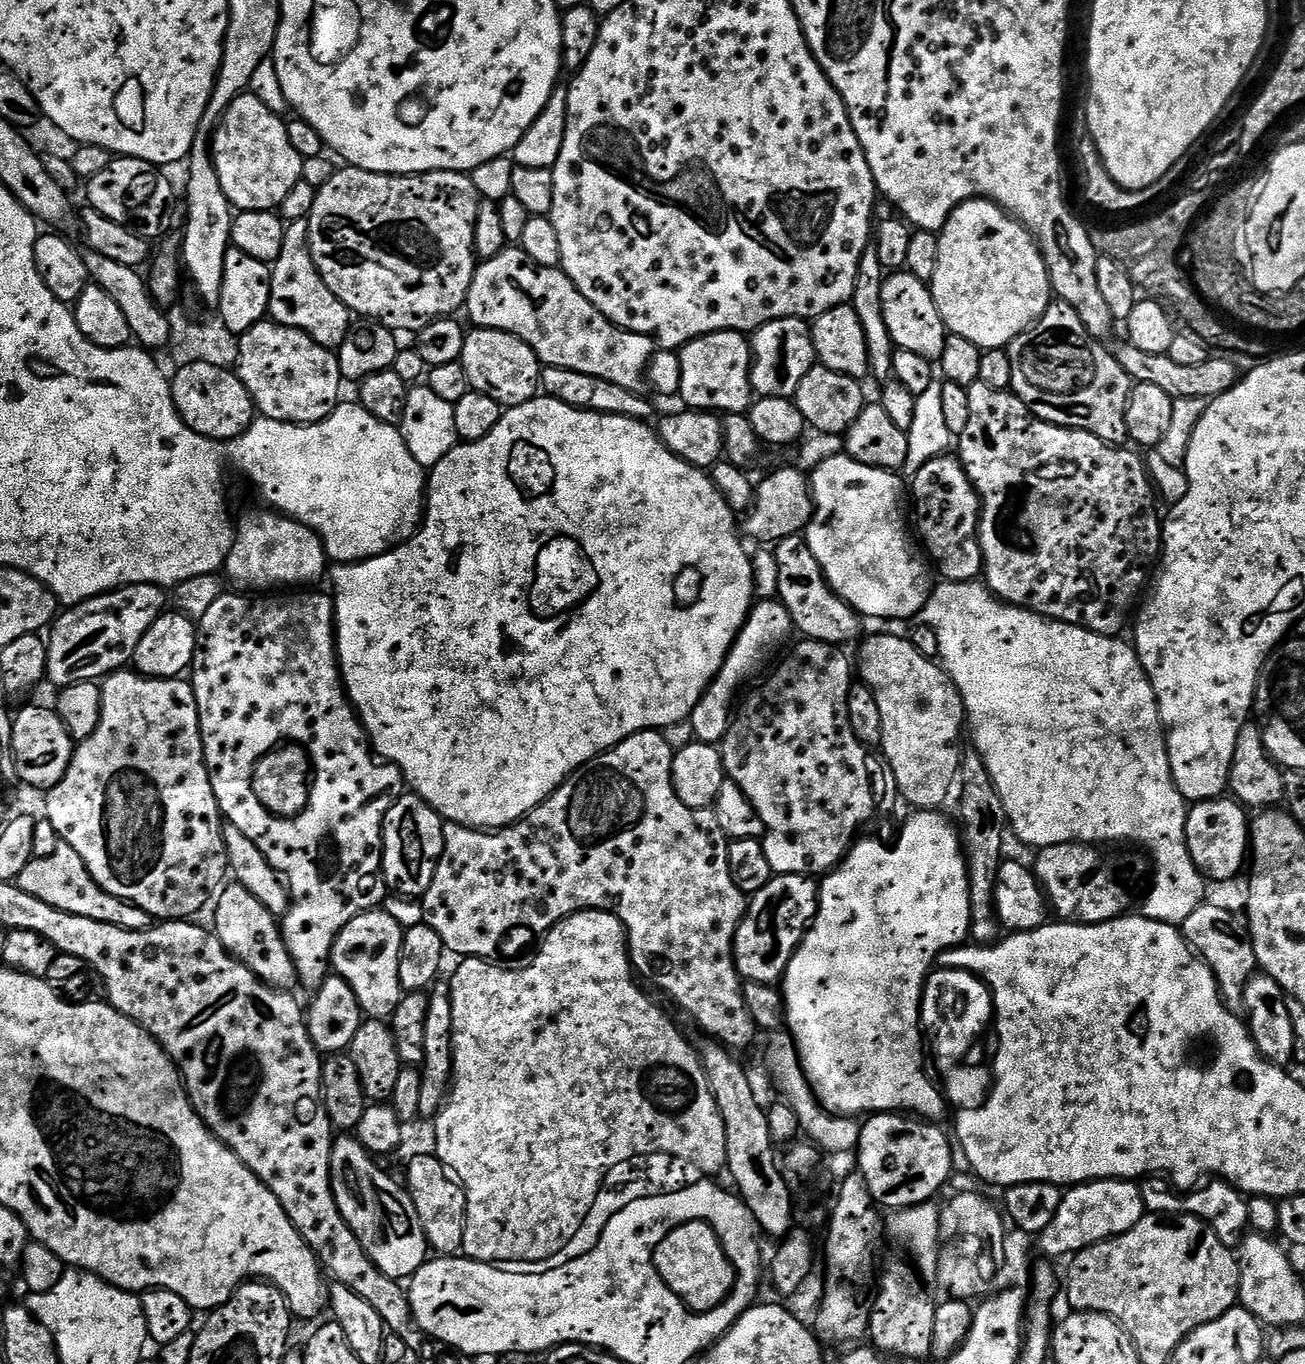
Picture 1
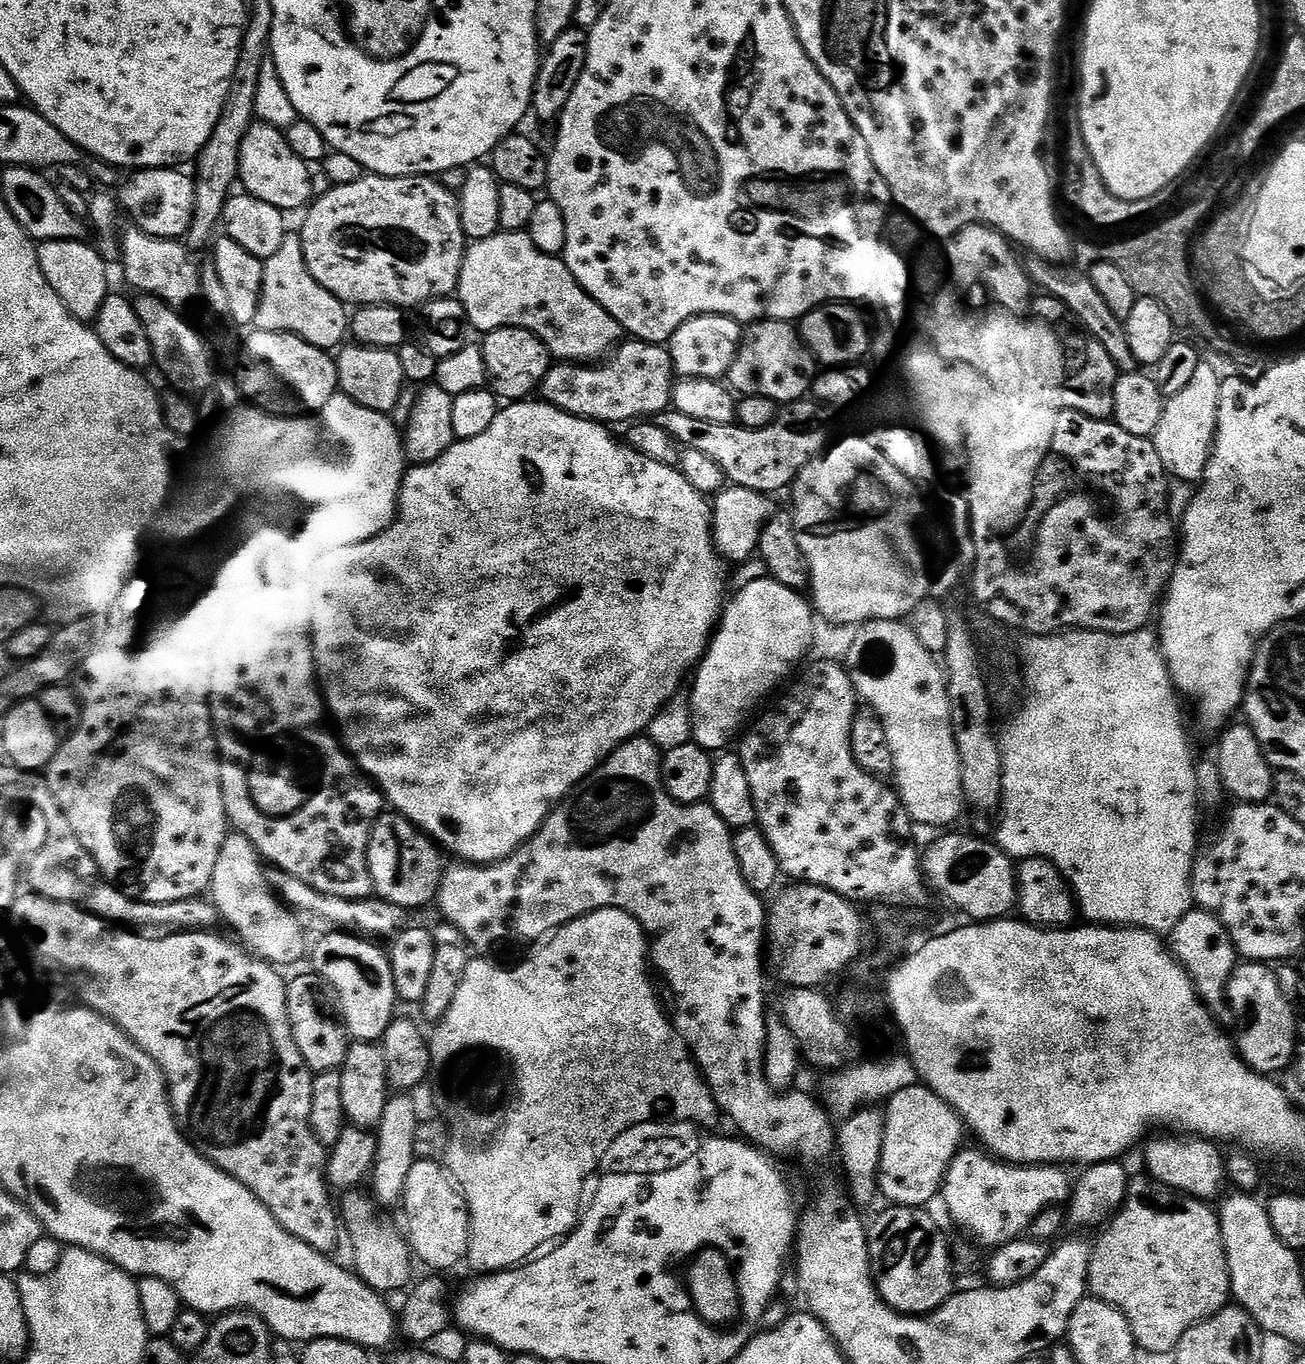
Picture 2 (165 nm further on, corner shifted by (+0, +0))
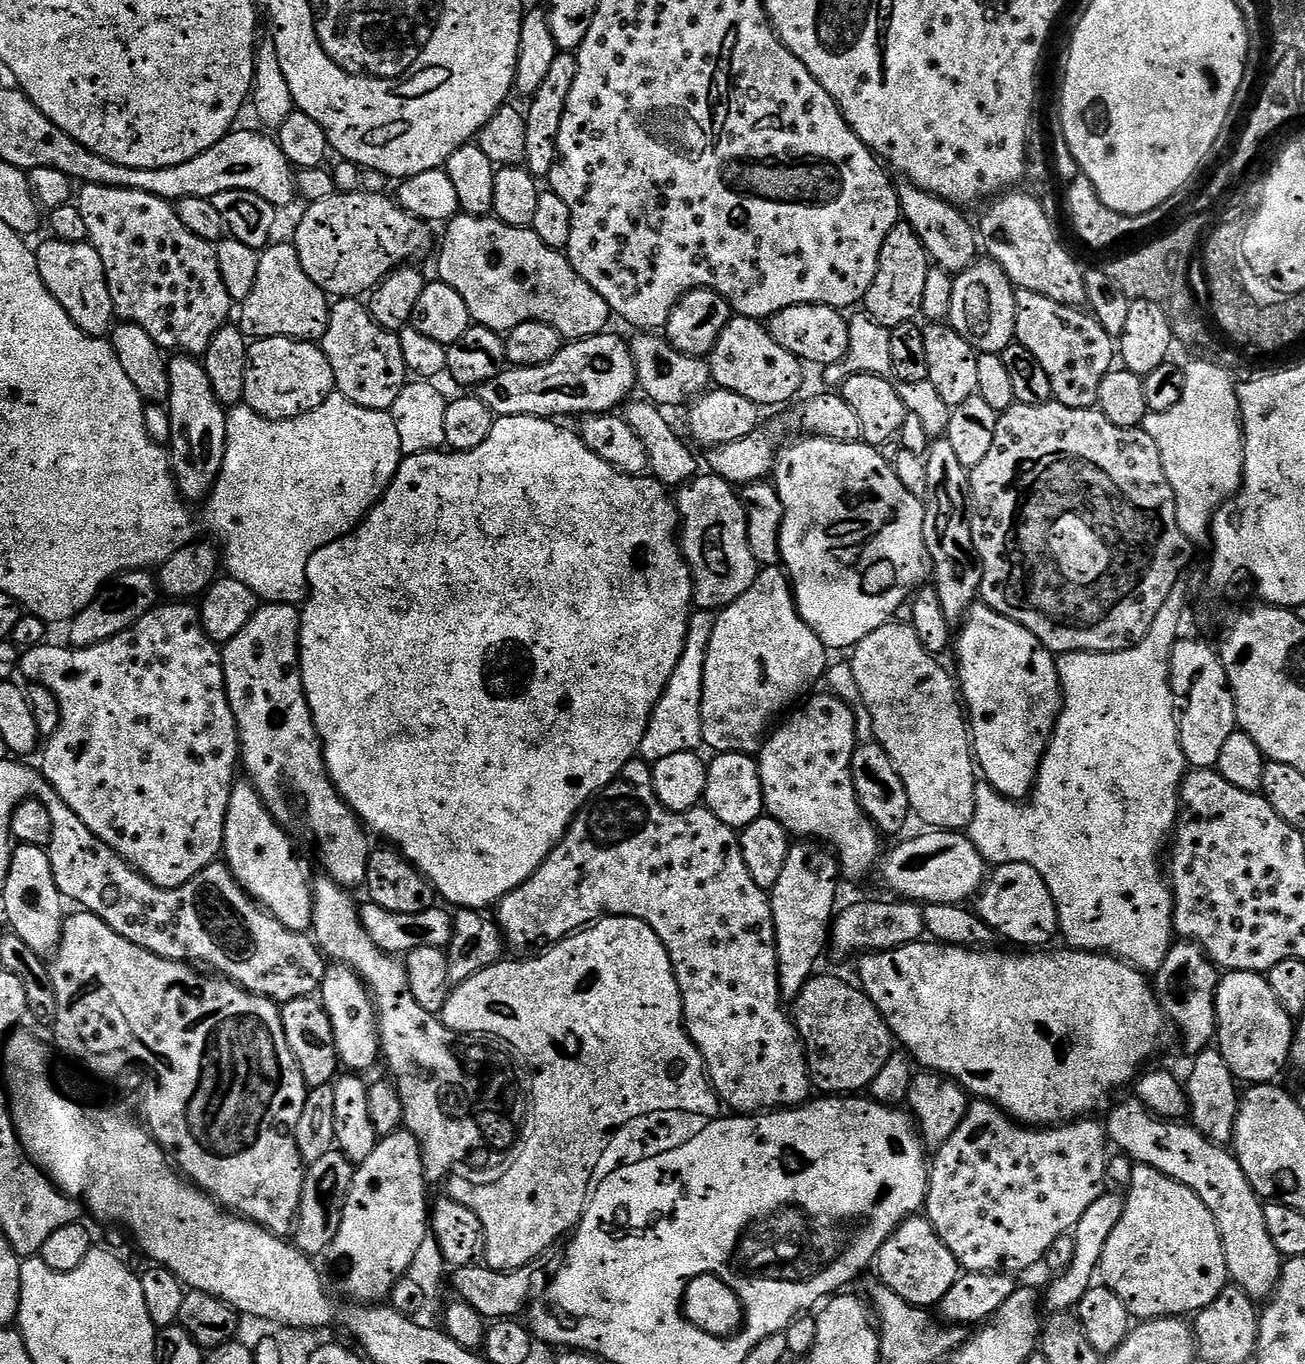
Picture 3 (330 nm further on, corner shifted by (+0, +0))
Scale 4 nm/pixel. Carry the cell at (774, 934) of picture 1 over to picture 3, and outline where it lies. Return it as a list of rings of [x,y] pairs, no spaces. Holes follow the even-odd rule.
[[[892,898],[889,904],[884,900],[864,900],[842,912],[833,919],[830,933],[831,947],[840,952],[890,952],[893,948],[917,943],[926,932],[923,909],[903,898]]]

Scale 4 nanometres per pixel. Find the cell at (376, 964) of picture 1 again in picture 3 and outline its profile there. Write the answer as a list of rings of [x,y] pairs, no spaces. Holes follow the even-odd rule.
[[[333,963],[325,967],[324,980],[320,984],[318,999],[324,1005],[334,1026],[334,1042],[340,1055],[340,1063],[345,1069],[356,1074],[364,1074],[381,1059],[380,1026],[376,1019],[376,1005],[368,995],[368,987],[360,975],[344,964]]]

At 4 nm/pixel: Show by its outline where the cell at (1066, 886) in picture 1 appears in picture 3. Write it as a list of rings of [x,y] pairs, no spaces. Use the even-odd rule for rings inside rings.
[[[997,864],[987,873],[983,887],[974,900],[974,911],[997,937],[1021,944],[1024,950],[1040,950],[1060,931],[1060,911],[1056,908],[1050,886],[1042,882],[1042,874],[1029,864]]]

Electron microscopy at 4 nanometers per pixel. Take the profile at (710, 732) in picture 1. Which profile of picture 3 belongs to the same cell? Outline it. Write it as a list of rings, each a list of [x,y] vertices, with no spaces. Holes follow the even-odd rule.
[[[780,566],[765,567],[757,574],[754,586],[717,616],[702,690],[703,747],[713,748],[716,754],[756,754],[772,715],[787,704],[795,705],[811,684],[825,679],[830,652],[800,616],[792,585]]]

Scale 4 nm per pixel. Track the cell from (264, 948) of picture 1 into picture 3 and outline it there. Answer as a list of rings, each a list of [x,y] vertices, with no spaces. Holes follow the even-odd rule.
[[[237,783],[230,794],[230,802],[226,810],[224,823],[224,846],[222,849],[223,863],[232,871],[232,877],[244,888],[244,891],[275,920],[282,922],[288,932],[311,933],[314,918],[314,902],[312,901],[312,886],[310,876],[304,873],[296,852],[292,849],[292,840],[283,832],[281,821],[273,816],[270,809],[264,805],[264,800],[252,787],[251,783]]]

